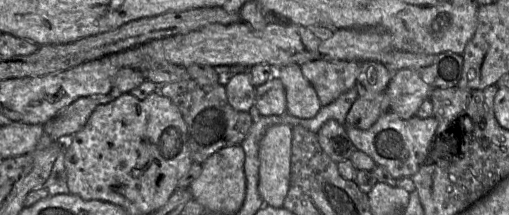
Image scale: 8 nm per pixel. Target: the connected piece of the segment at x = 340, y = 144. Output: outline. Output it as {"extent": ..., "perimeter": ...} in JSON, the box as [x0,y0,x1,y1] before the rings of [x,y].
{"extent":[317,120,356,163],"perimeter":[[[328,120],[317,133],[323,151],[336,163],[350,159],[356,149],[346,128],[336,120]]]}

